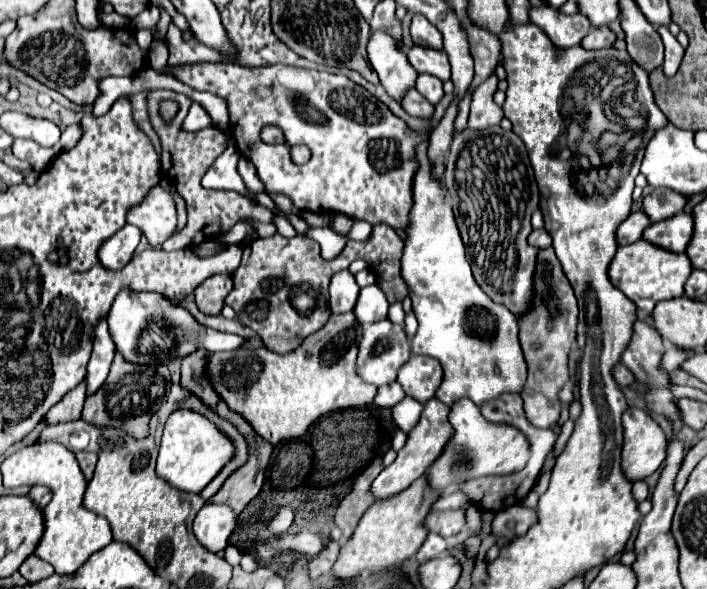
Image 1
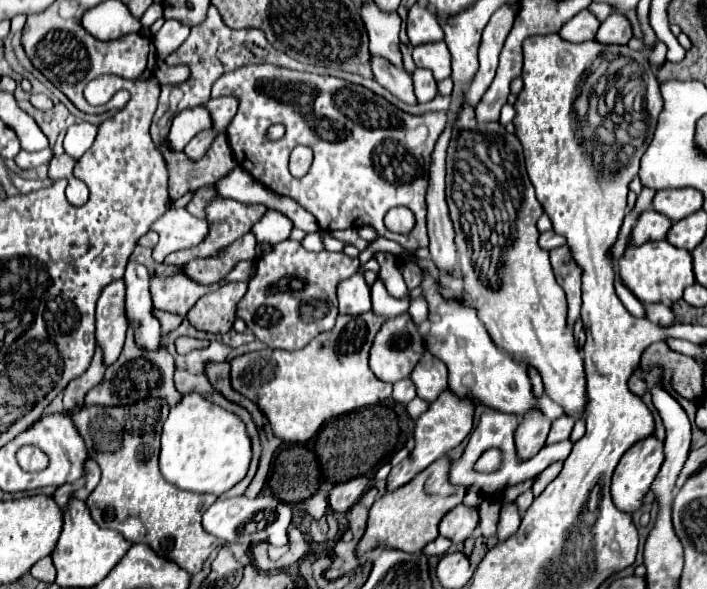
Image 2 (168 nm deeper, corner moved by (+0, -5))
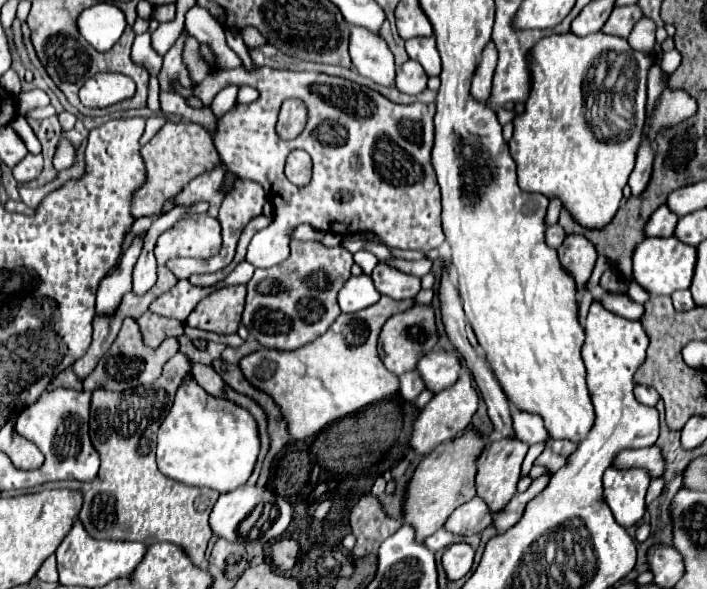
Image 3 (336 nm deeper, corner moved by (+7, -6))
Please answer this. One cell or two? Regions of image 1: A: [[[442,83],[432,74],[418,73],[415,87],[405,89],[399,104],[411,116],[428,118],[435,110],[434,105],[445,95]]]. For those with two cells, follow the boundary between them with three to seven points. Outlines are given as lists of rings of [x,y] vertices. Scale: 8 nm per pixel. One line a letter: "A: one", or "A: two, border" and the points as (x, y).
A: two, border (415, 86), (423, 96), (433, 106)

